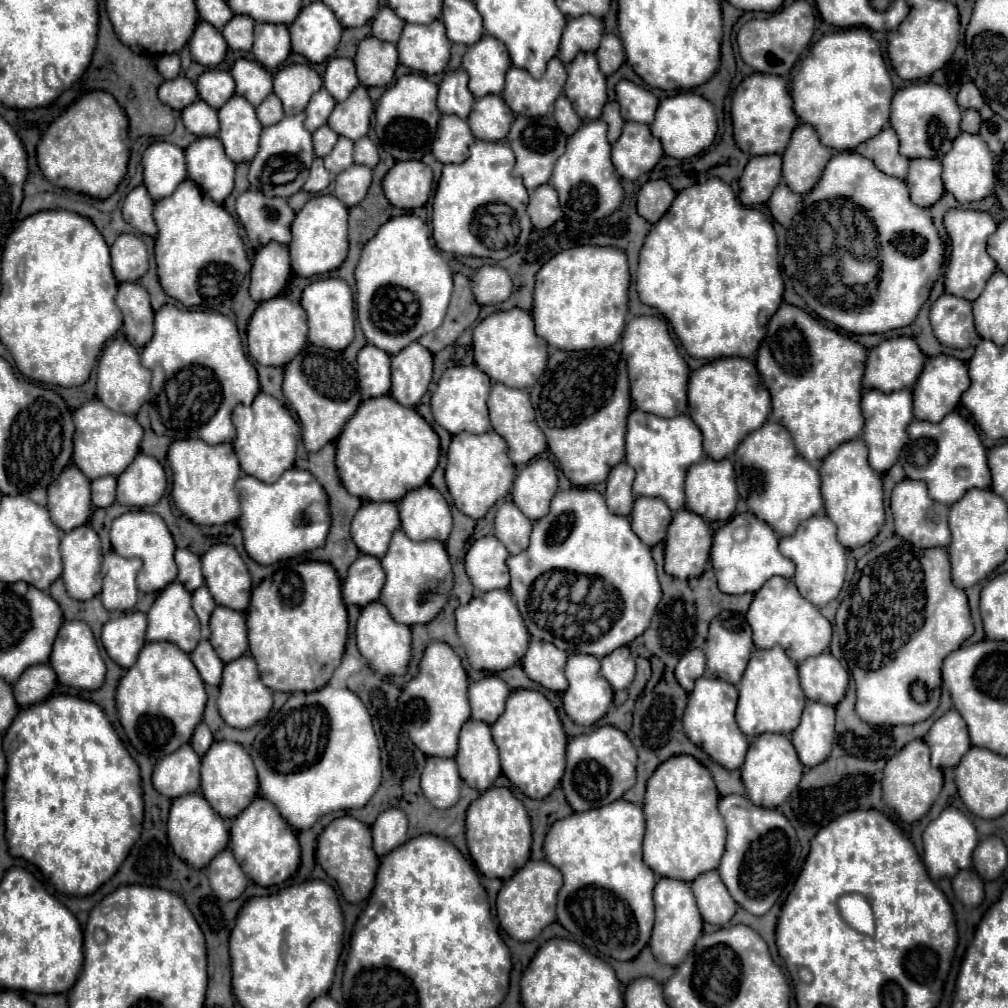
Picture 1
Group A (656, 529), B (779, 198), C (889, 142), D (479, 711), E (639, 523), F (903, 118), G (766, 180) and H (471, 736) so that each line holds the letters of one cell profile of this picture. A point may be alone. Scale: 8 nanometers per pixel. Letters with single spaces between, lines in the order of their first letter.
A E
B
C
D
F
G
H

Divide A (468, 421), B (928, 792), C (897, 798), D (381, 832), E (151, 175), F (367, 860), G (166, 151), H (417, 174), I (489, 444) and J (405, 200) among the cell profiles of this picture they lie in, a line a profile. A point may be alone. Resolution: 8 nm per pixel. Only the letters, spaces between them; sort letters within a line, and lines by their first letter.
A
B C
D
E G
F
H J
I

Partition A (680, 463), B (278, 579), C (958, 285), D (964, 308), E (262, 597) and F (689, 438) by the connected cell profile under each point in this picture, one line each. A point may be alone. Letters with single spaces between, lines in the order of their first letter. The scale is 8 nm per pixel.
A F
B E
C
D

